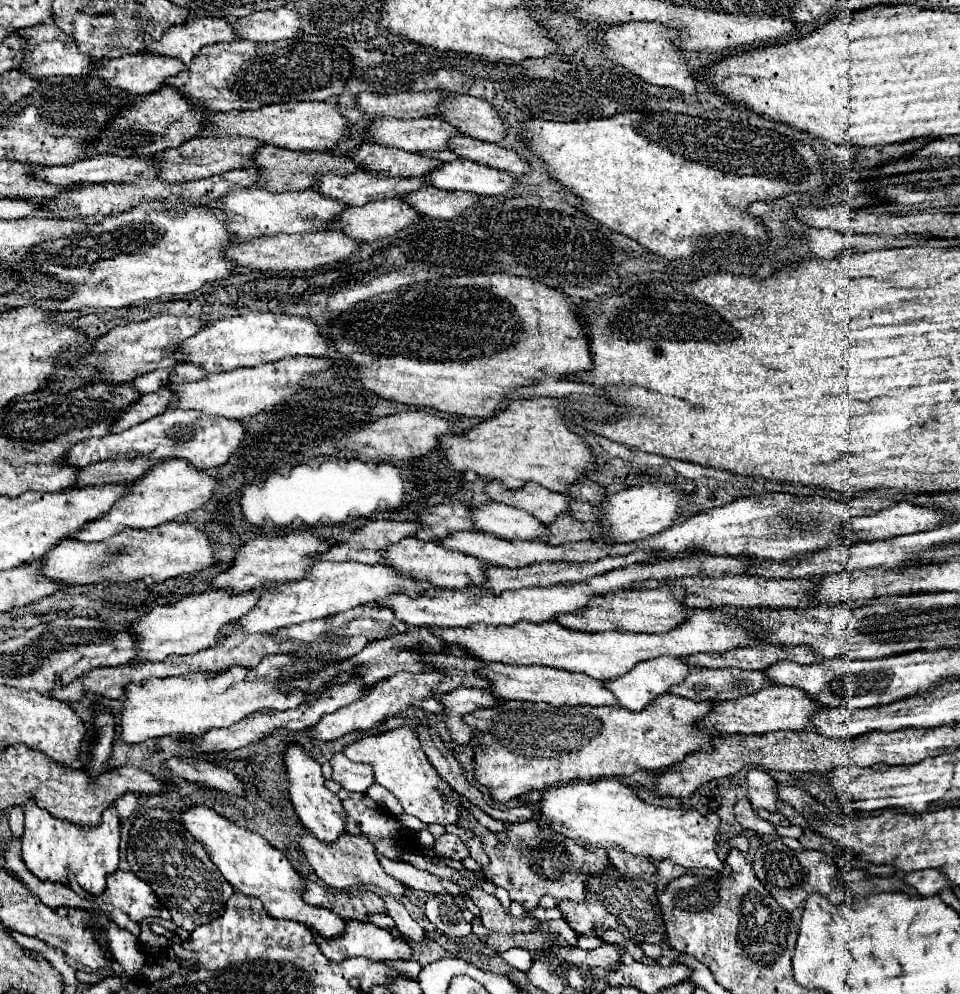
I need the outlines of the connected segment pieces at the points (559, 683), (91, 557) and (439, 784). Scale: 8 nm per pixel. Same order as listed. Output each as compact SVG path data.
M492 662L484 668L484 676L492 680L492 692L504 700L530 700L546 702L552 706L616 706L618 698L604 686L604 682L590 678L588 674L568 672L550 666L512 666L502 662Z
M166 522L156 528L136 530L124 528L104 542L80 542L80 540L62 540L56 548L48 552L48 560L42 568L52 580L62 580L70 586L92 584L92 582L132 582L152 578L154 582L164 582L182 574L200 572L214 562L216 542L210 536L194 528L190 522Z
M400 726L400 728L394 728L394 730L388 730L388 732L382 732L382 734L372 734L372 736L364 736L352 744L348 744L344 750L342 750L352 762L366 762L372 766L374 770L374 782L384 786L388 792L392 792L406 814L412 814L416 818L420 818L424 824L456 824L458 820L458 806L452 806L450 800L444 800L442 794L438 790L442 790L444 794L456 798L462 802L464 808L468 808L472 812L472 816L486 828L494 830L494 832L500 832L504 830L504 824L500 820L494 820L490 818L488 814L484 814L480 808L472 806L466 798L458 796L456 792L450 790L450 786L436 774L436 770L432 768L432 764L428 762L426 754L422 752L420 748L420 740L416 736L416 732L408 726Z

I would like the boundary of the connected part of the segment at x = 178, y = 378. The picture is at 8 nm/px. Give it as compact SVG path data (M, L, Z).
M180 363L173 369L169 381L173 384L188 383L198 381L207 375L208 372L192 363Z

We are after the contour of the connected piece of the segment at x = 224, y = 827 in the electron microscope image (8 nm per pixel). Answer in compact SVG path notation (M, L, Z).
M208 806L186 808L182 812L182 824L204 846L210 860L218 866L218 870L234 886L234 890L260 898L270 916L310 924L324 938L338 936L344 930L344 920L336 916L332 910L310 906L302 900L304 886L300 874L292 868L288 858L278 848L274 848L268 840L264 840L260 834L244 826L238 826L236 822L220 816Z

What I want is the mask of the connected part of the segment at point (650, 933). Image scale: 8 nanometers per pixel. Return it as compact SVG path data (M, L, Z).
M608 868L608 872L602 874L592 874L588 876L586 882L586 892L584 892L584 902L576 904L572 900L558 900L556 906L568 926L586 936L594 936L596 928L602 930L618 930L622 932L628 940L632 942L662 942L666 936L666 924L662 918L660 904L656 900L656 886L638 876L622 876L618 868Z

